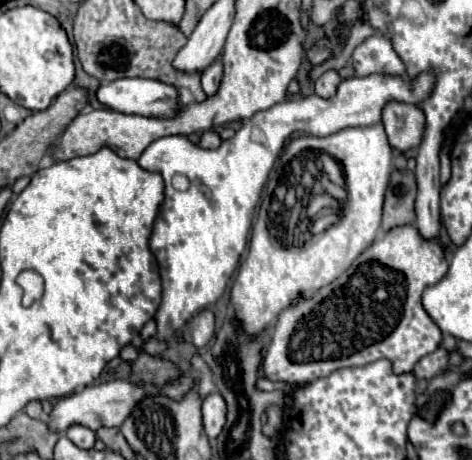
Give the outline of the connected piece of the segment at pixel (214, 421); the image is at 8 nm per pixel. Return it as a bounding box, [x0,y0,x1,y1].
[203,391,227,439]

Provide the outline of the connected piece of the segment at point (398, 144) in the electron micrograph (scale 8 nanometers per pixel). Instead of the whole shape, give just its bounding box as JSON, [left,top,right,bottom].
[383,101,423,151]

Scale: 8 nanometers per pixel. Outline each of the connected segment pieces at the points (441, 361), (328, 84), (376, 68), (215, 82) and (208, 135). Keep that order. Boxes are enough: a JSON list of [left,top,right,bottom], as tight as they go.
[[413,347,449,381],[315,69,341,99],[351,35,405,77],[201,61,223,97],[199,131,221,149]]

